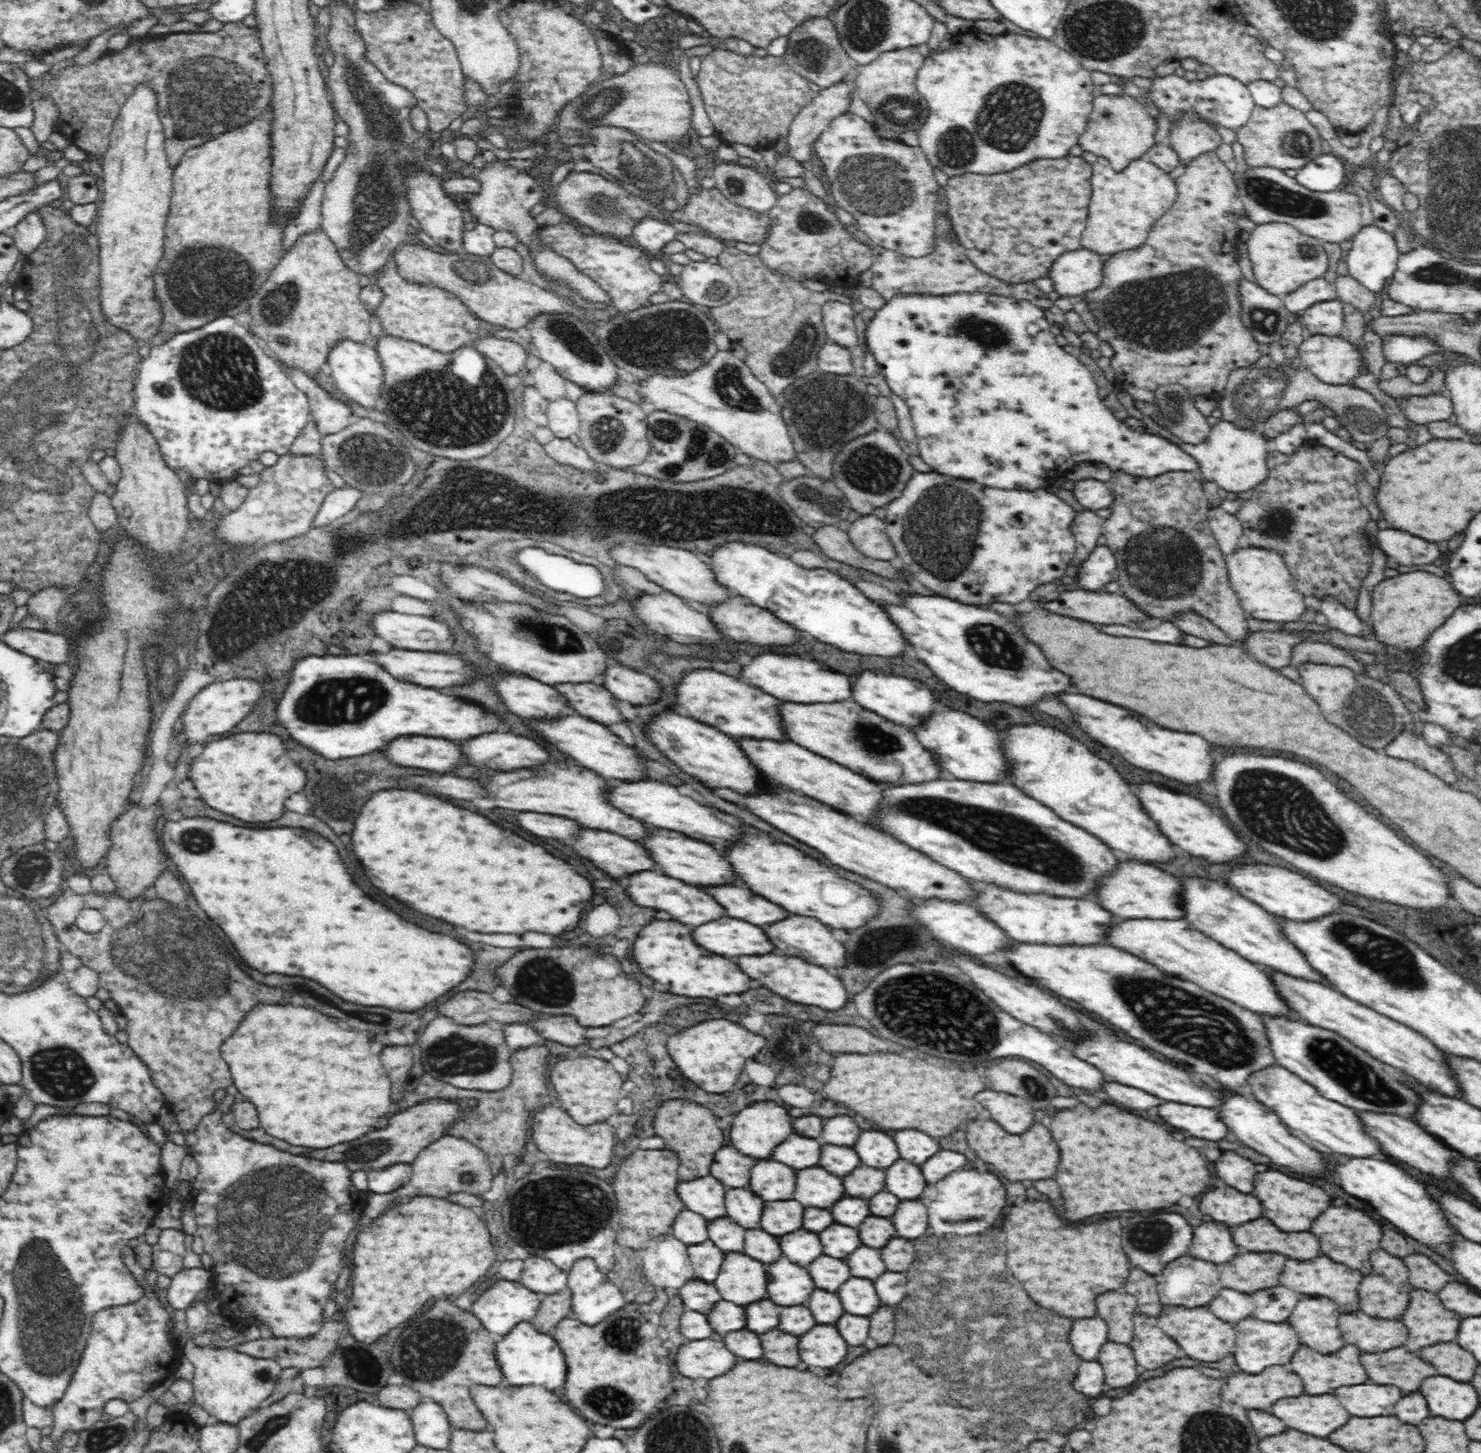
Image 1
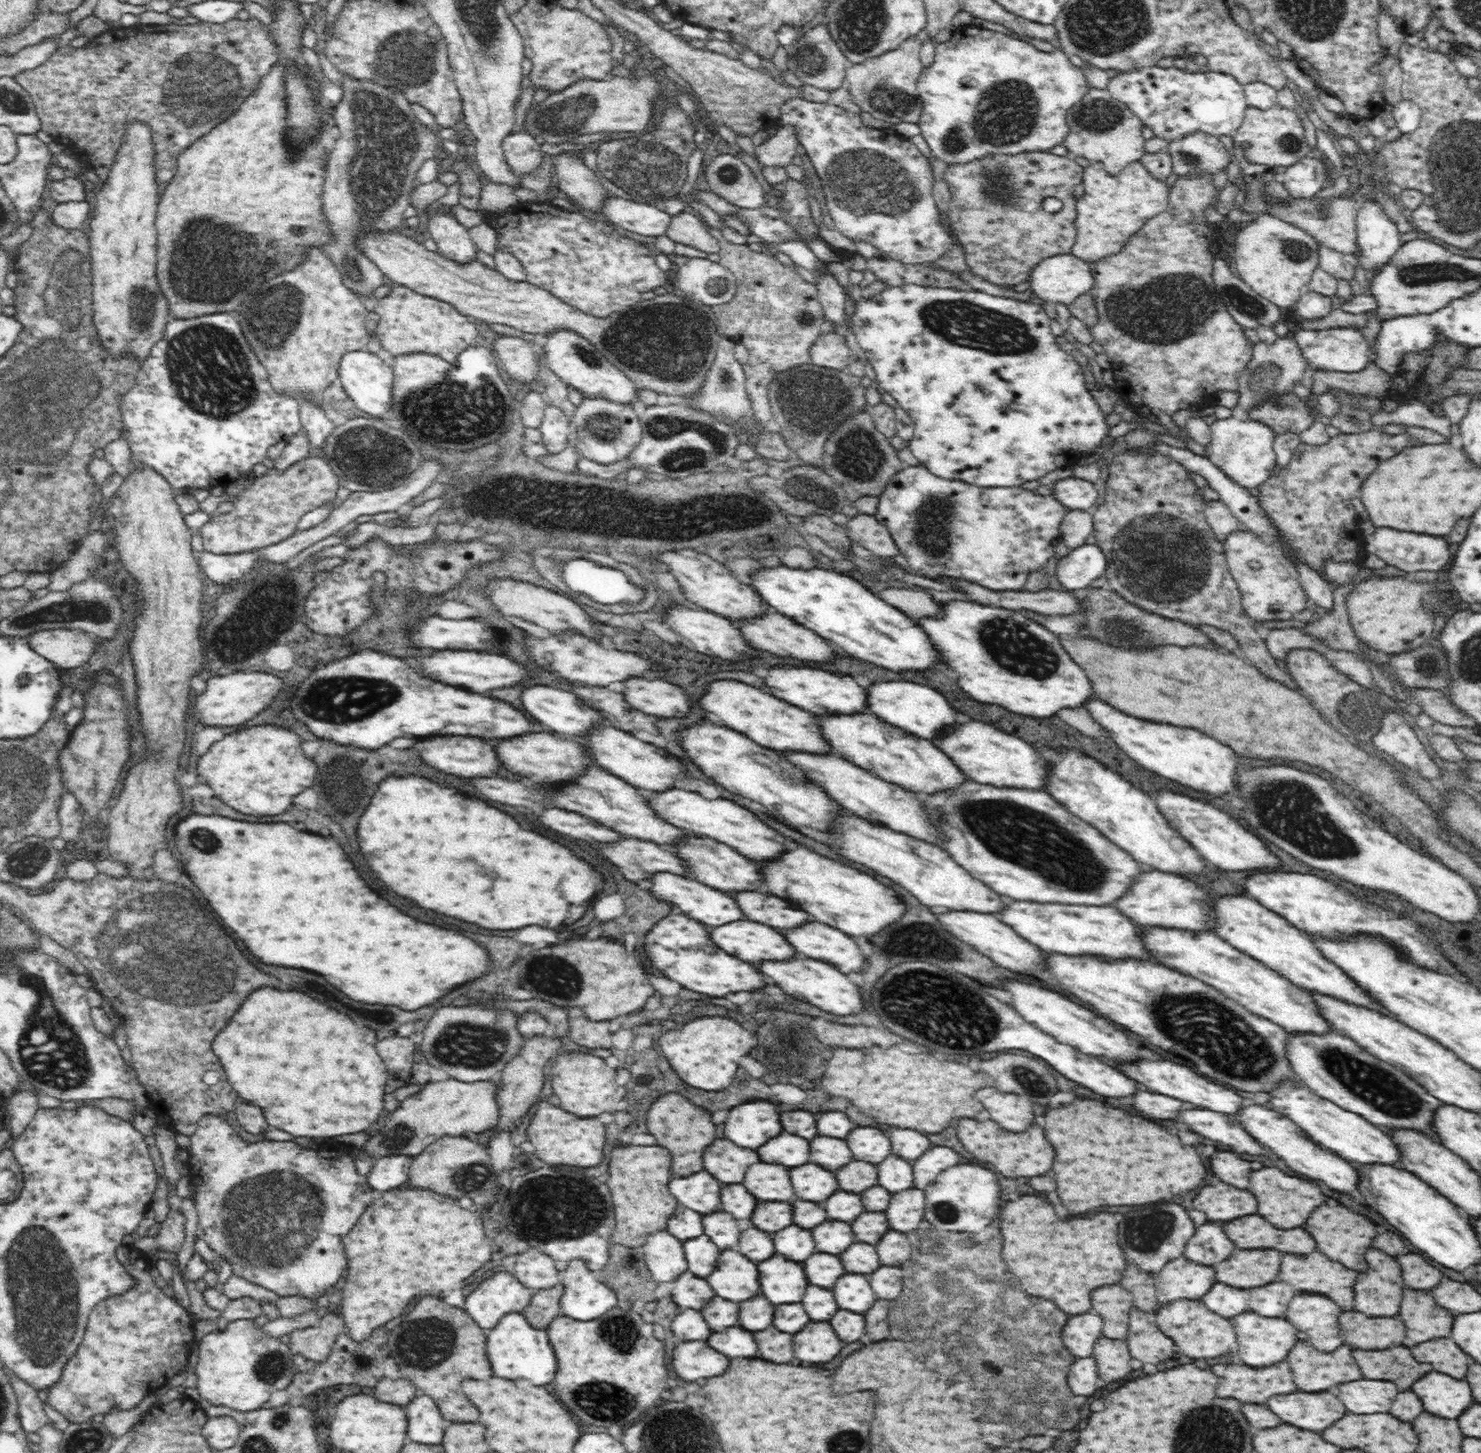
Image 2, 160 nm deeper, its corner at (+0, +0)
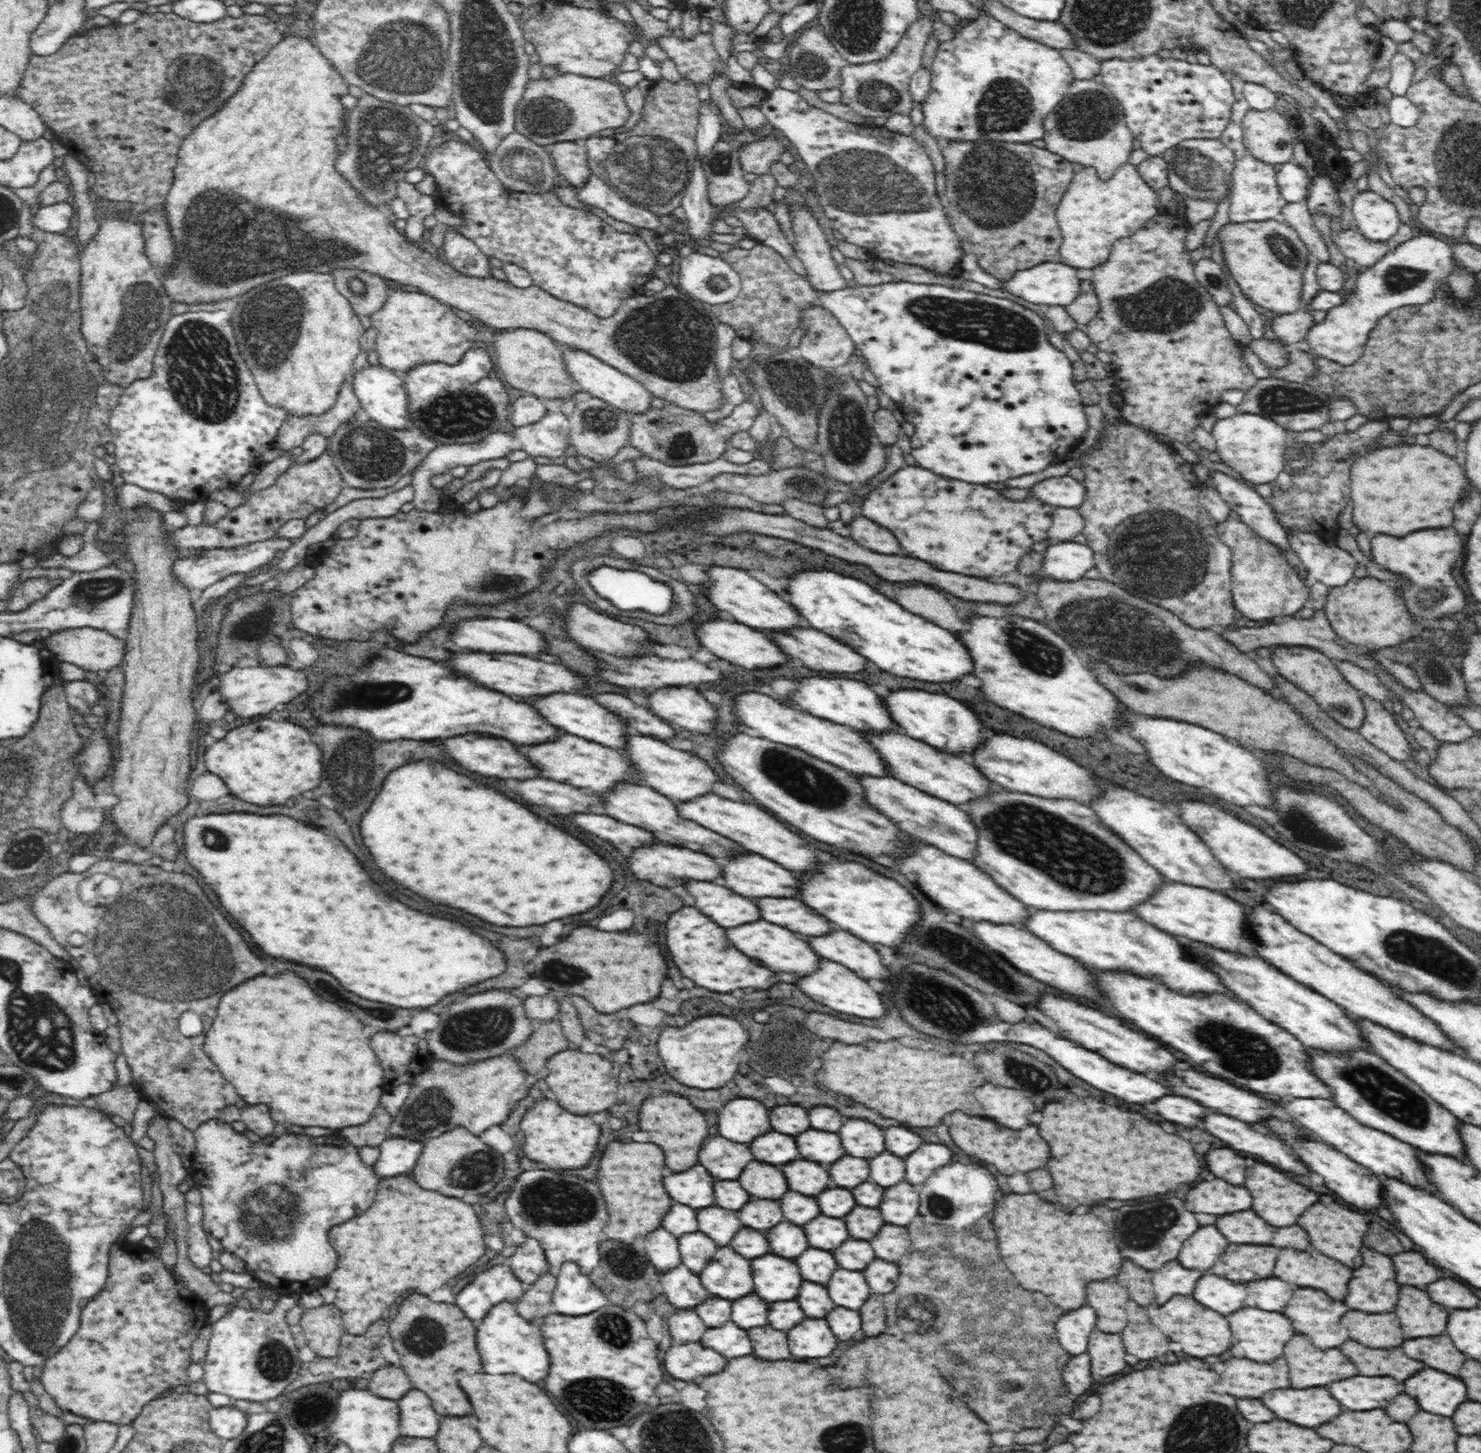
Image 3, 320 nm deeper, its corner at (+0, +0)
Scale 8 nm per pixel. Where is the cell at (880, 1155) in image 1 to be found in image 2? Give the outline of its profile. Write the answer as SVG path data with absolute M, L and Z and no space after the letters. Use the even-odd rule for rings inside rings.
M858 1126L848 1134L848 1146L856 1160L864 1160L870 1164L881 1163L886 1156L892 1154L890 1140L878 1128Z

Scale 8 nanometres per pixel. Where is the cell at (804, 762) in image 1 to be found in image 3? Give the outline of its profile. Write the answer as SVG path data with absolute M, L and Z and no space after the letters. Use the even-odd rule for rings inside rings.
M860 776L862 786L866 788L866 800L872 807L877 808L882 814L891 818L903 832L918 839L920 842L934 845L950 856L973 862L976 850L976 830L970 824L970 815L966 808L955 805L919 791L909 784L902 784L895 777Z

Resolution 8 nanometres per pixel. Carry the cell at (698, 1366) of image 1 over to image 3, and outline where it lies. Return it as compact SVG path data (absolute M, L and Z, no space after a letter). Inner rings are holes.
M696 1342L671 1346L664 1356L664 1366L676 1380L694 1380L696 1376L710 1376L724 1370L726 1360Z

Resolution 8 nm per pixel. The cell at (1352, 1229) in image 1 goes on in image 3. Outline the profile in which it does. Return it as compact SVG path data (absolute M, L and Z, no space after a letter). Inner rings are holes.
M1336 1202L1324 1206L1324 1204L1314 1204L1310 1206L1304 1214L1302 1220L1298 1220L1298 1224L1310 1234L1310 1242L1314 1248L1318 1248L1322 1254L1340 1260L1342 1264L1350 1266L1350 1268L1360 1268L1362 1266L1362 1256L1360 1256L1360 1248L1362 1248L1362 1236L1368 1230L1368 1222L1364 1220L1362 1214L1352 1212ZM1354 1244L1354 1248L1352 1248ZM1354 1256L1354 1260L1352 1260ZM1348 1258L1348 1260L1346 1260Z

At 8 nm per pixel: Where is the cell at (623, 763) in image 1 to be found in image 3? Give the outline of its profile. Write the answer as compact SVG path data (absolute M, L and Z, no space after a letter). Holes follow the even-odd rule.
M630 734L628 758L632 760L630 763L635 767L635 772L640 772L644 785L652 786L655 791L670 797L676 803L712 794L714 785L724 781L716 768L712 768L694 752L673 748L666 741L652 736Z

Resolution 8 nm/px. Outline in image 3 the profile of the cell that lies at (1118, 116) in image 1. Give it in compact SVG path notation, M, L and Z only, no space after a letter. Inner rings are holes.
M1075 78L1066 94L1068 96L1064 97L1062 108L1056 108L1044 120L1044 148L1072 164L1095 168L1102 180L1108 180L1114 176L1117 168L1128 163L1128 156L1133 151L1134 135L1125 124L1122 105L1095 78Z

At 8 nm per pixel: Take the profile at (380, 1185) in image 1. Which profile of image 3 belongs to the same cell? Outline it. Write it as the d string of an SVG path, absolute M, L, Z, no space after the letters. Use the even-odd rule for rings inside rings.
M388 1133L379 1147L380 1154L373 1164L374 1170L380 1179L390 1179L409 1173L414 1168L422 1152L423 1142Z

